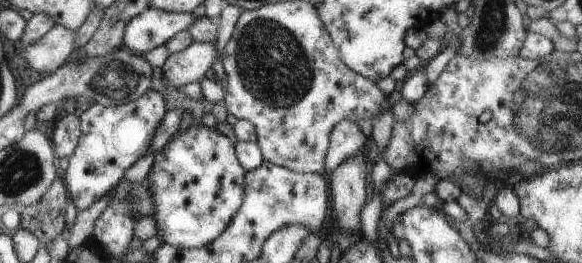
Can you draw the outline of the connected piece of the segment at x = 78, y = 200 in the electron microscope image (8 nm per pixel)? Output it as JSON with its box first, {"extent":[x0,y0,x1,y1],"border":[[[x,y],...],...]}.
{"extent":[64,89,166,212],"border":[[[150,89],[128,104],[102,106],[94,103],[80,116],[81,137],[74,154],[69,157],[64,182],[77,212],[88,210],[98,198],[108,194],[122,180],[126,170],[146,155],[156,126],[160,126],[166,113],[164,96]]]}

